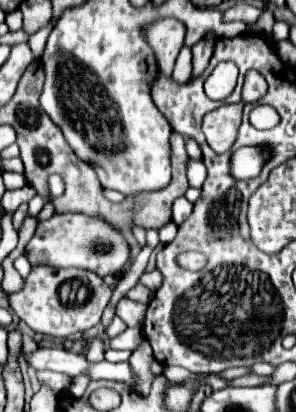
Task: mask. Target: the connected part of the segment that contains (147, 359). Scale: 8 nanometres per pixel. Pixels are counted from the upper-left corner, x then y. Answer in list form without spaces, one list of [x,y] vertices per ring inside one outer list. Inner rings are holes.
[[[143,340],[143,344],[139,348],[135,348],[133,354],[131,354],[131,358],[129,358],[129,366],[133,366],[133,374],[141,376],[141,384],[137,384],[137,392],[141,396],[149,394],[149,376],[151,376],[149,364],[151,362],[153,362],[153,354],[151,354],[149,342]]]

